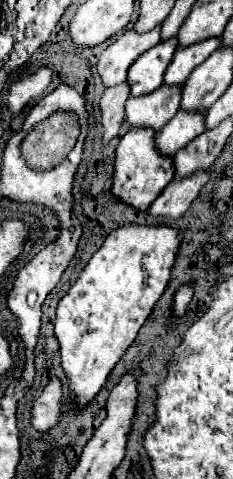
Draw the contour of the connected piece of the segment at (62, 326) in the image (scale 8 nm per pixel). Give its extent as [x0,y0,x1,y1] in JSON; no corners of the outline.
[54,224,180,406]

